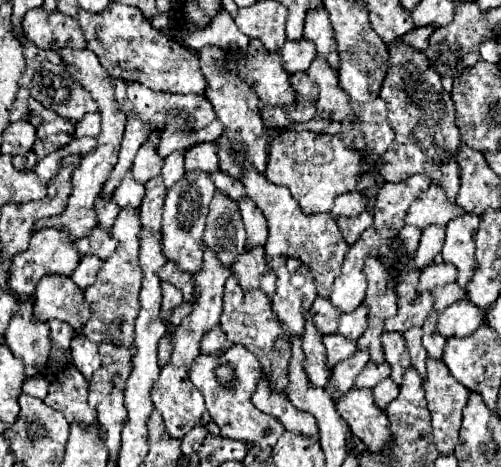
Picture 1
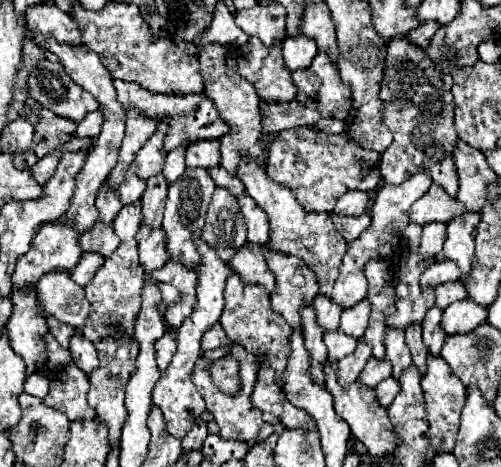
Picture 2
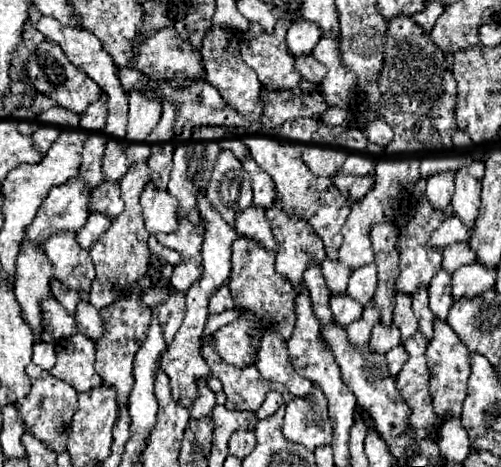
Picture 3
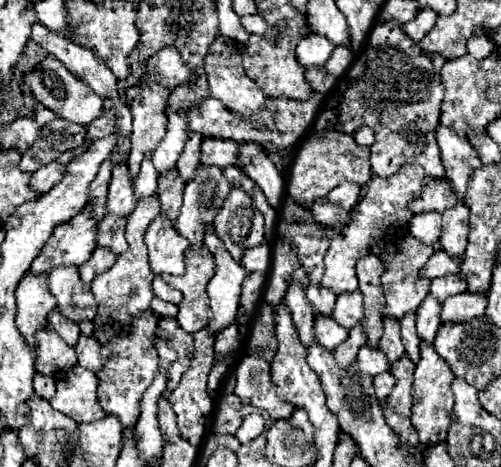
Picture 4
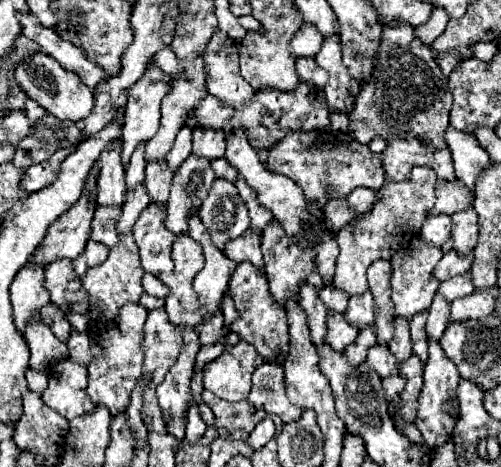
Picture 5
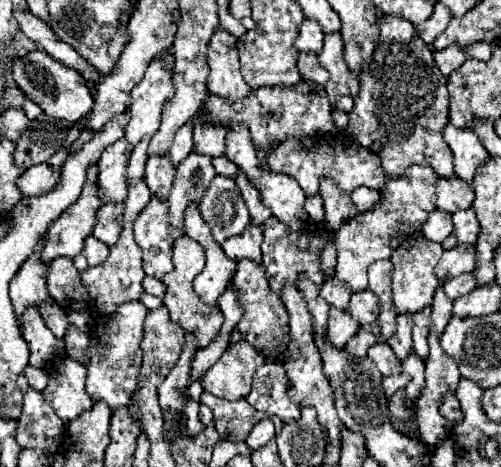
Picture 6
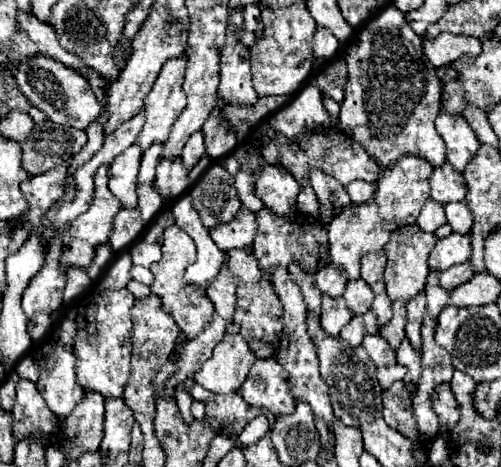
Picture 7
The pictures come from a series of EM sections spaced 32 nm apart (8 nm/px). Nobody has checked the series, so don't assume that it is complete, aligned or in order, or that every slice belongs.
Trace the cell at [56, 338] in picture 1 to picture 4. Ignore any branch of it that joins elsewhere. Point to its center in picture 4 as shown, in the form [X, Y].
[69, 333]

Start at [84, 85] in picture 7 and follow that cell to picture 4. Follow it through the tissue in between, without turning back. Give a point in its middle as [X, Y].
[52, 84]

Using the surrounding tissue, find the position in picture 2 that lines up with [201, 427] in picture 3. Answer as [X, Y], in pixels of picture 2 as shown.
[193, 457]

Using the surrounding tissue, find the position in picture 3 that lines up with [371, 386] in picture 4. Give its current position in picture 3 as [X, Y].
[386, 360]

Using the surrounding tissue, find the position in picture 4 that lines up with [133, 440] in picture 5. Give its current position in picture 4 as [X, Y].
[146, 446]

